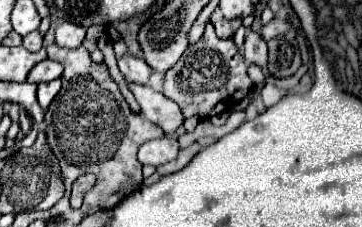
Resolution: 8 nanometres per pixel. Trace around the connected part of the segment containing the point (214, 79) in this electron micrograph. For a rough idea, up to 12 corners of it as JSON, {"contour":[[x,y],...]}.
{"contour":[[211,23],[167,71],[185,117],[225,113],[251,89],[233,39]]}

